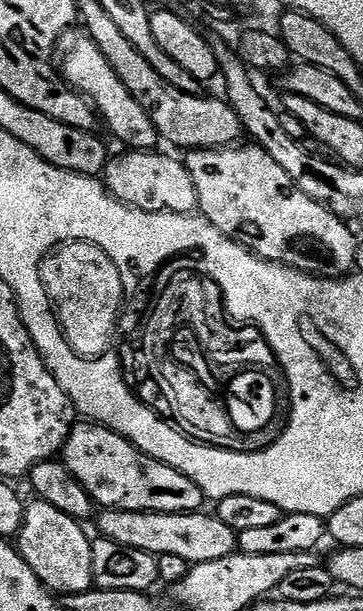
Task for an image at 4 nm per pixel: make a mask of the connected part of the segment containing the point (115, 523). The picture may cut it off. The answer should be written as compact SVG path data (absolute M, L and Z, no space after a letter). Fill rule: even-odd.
M112 508L101 513L97 517L98 528L103 537L112 542L120 542L120 546L132 546L132 550L144 550L153 556L164 554L176 554L184 558L184 562L190 565L203 564L204 562L216 562L218 558L228 558L235 552L238 546L238 533L233 532L224 522L220 522L217 514L206 516L201 512L133 512L132 510L120 510Z

